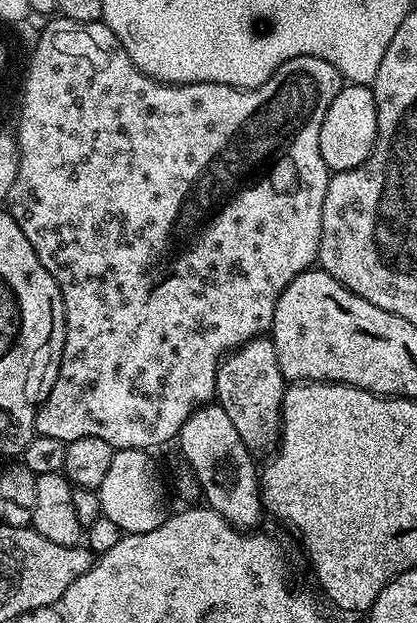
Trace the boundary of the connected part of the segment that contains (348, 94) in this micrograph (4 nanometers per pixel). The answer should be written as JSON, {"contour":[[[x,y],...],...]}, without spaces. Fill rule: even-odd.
{"contour":[[[341,86],[338,97],[334,97],[334,101],[330,101],[330,109],[326,109],[326,117],[322,117],[322,133],[318,133],[318,149],[329,172],[362,165],[362,161],[366,161],[374,149],[377,129],[378,113],[371,86]]]}

